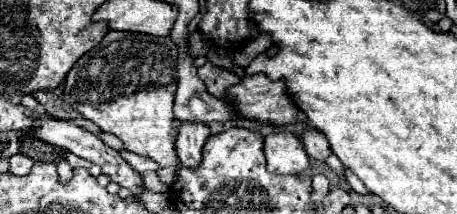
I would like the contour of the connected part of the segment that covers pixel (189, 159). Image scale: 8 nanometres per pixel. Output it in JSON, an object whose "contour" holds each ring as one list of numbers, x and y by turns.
{"contour":[[184,123,176,139,176,155,182,167,198,167,202,161,202,147,210,137,210,129,204,123]]}

